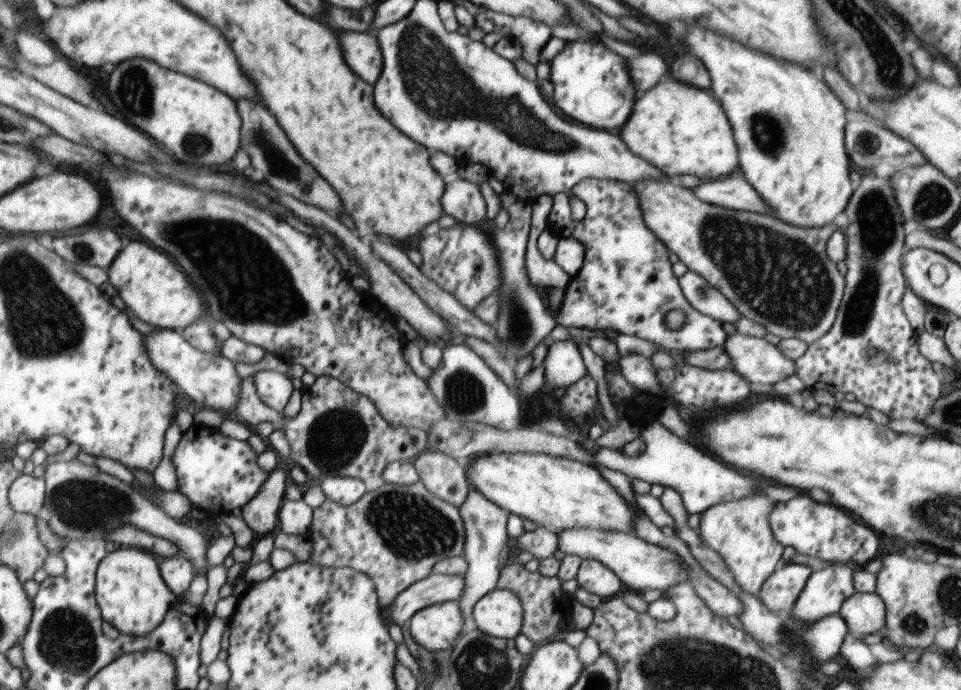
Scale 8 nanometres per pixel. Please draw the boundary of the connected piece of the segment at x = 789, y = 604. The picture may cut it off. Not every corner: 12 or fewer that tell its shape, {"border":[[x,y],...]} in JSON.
{"border":[[794,562],[774,571],[759,593],[770,612],[791,616],[813,571]]}

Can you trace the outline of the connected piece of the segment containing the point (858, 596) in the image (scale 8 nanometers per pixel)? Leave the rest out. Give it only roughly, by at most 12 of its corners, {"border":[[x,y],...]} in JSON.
{"border":[[855,592],[838,614],[852,636],[885,626],[879,594]]}

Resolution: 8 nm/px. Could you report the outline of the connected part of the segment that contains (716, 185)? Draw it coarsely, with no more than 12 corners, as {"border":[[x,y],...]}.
{"border":[[742,174],[701,181],[692,192],[708,204],[764,212]]}

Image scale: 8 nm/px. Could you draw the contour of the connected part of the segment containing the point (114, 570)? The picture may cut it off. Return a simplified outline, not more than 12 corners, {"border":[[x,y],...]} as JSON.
{"border":[[120,547],[97,574],[124,638],[160,628],[179,600],[155,554]]}

